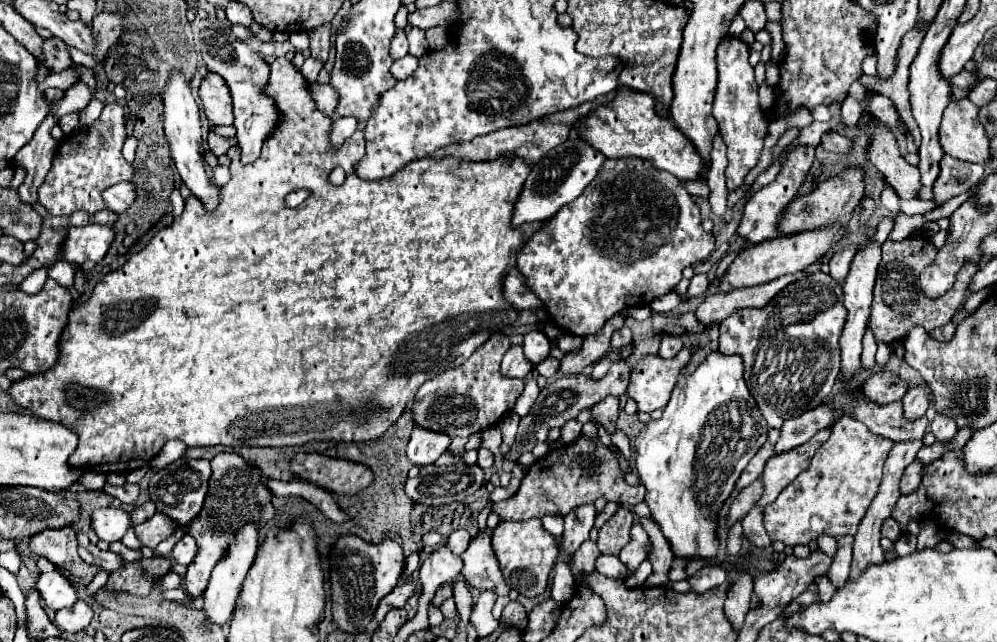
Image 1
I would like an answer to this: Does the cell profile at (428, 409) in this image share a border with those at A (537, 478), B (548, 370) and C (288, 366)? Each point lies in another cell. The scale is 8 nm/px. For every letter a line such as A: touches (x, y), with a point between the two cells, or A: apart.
A: apart
B: apart
C: touches (453, 366)

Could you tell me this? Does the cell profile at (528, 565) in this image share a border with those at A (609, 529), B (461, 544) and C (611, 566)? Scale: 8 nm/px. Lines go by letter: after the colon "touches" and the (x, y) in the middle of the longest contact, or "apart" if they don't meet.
A: apart
B: apart
C: apart

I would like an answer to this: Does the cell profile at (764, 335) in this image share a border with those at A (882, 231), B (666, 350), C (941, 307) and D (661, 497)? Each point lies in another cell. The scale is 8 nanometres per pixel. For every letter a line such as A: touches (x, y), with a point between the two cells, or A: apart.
A: apart
B: apart
C: apart
D: touches (746, 384)

